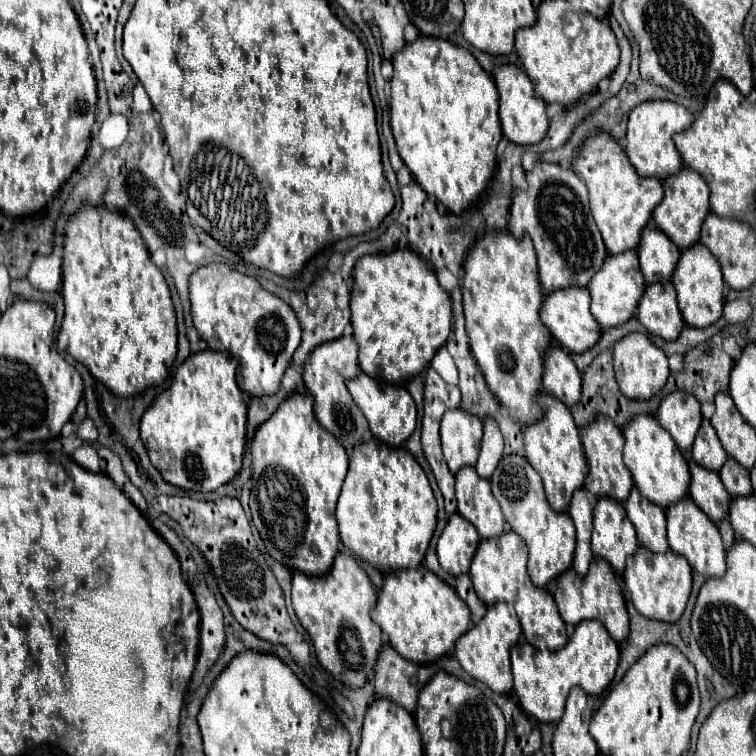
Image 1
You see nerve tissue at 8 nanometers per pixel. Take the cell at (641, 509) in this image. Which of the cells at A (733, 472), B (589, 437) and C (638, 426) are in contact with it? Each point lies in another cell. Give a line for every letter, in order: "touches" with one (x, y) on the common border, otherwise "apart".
A: apart
B: touches (628, 493)
C: touches (648, 499)

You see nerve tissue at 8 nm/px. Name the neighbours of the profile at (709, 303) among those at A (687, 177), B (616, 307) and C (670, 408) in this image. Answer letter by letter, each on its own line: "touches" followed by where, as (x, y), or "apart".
A: touches (690, 246)
B: apart
C: apart

